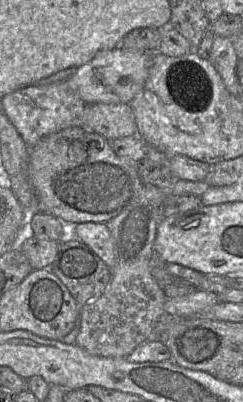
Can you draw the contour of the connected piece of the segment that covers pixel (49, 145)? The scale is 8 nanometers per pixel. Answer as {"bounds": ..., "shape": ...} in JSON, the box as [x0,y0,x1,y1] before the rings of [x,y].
{"bounds":[29,127,144,223],"shape":[[[69,127],[41,139],[29,149],[29,175],[38,197],[40,211],[50,213],[61,221],[106,223],[117,216],[141,191],[144,183],[137,171],[137,162],[118,156],[110,141],[98,133],[80,127]]]}

